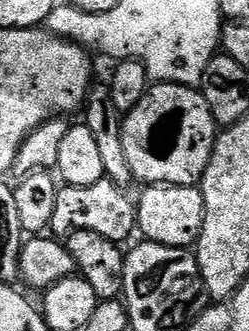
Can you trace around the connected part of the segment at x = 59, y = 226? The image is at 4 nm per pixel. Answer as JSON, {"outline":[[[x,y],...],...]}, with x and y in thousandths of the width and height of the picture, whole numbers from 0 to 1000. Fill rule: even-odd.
{"outline":[[[430,538],[386,547],[386,559],[237,562],[233,592],[225,595],[225,644],[209,644],[197,695],[233,716],[261,716],[293,698],[402,704],[402,716],[418,716],[434,728],[478,740],[502,737],[502,722],[522,707],[542,707],[554,680],[554,631],[542,604],[534,598],[518,601],[506,589],[518,586],[494,568],[474,565],[446,541]]]}

